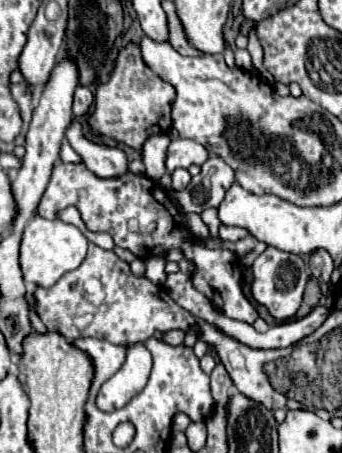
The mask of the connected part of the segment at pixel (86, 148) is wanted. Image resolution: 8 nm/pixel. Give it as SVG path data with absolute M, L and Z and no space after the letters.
M72 121L66 129L66 139L72 149L82 157L84 165L98 177L118 177L128 171L128 159L118 147L108 147L84 137L82 125Z

